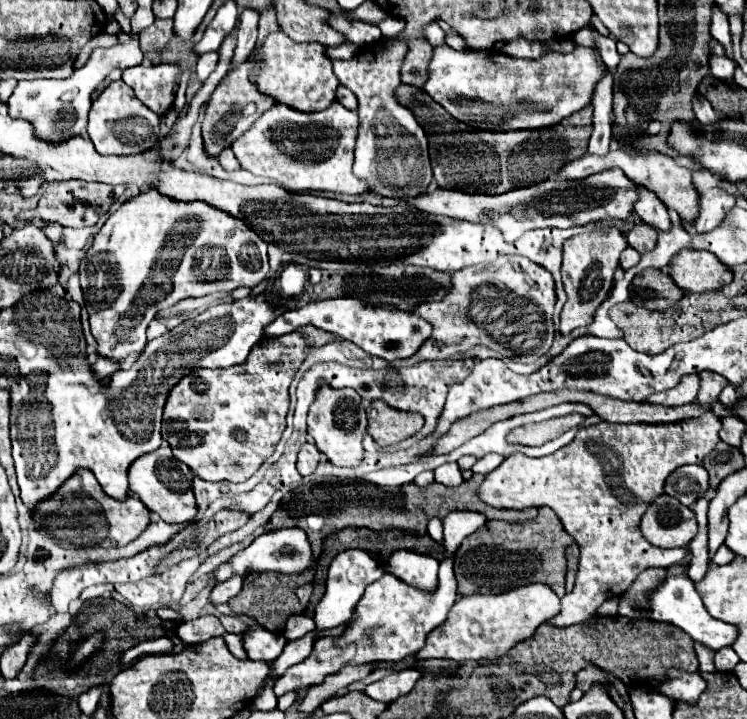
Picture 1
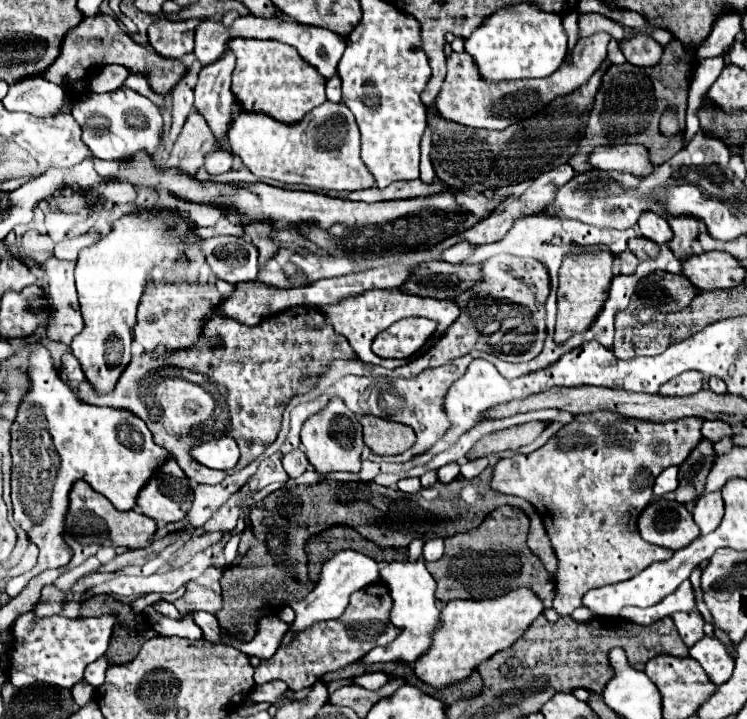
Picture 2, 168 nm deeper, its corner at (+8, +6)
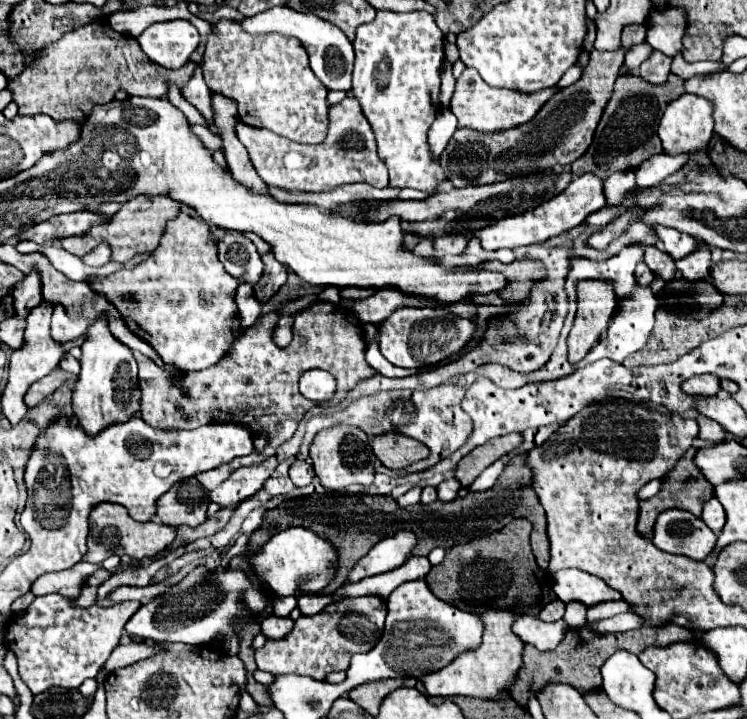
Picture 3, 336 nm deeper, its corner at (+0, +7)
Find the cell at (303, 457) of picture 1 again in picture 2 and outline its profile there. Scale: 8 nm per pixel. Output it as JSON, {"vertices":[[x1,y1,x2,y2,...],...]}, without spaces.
{"vertices":[[296,448,296,450,288,452,288,454,282,458,282,464,284,464,284,470,288,472,290,478,298,478,298,476,306,470,308,458,306,458,306,454,304,454,300,448]]}

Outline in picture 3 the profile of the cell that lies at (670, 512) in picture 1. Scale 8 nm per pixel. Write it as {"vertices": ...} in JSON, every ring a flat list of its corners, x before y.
{"vertices":[[674,509,664,511,656,519,652,543,660,551,706,561,706,557,714,551,716,535,702,519,690,515,688,511]]}

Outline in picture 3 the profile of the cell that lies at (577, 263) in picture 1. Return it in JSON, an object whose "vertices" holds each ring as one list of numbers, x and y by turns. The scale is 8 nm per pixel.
{"vertices":[[578,283,578,313,568,337,568,361,574,365,598,343,616,311,614,291,608,283]]}

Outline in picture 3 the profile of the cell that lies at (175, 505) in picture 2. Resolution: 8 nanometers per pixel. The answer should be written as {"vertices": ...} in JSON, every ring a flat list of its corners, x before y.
{"vertices":[[190,477,174,485,166,495,162,495,162,499,158,499,156,517,170,527,198,527,206,521,208,503,208,491,202,485,198,487,196,477]]}

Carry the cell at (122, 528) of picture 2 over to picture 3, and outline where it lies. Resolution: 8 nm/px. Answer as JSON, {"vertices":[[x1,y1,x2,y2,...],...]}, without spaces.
{"vertices":[[100,503,90,513,90,535,88,535,88,553,84,561,102,563,110,555,130,555,134,559,144,559,164,551,176,539,176,529,166,527,162,523,138,523,134,521,122,505,114,503]]}

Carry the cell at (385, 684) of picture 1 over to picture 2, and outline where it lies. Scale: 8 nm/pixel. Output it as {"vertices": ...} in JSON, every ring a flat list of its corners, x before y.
{"vertices":[[370,672,370,674,362,674,358,678,354,678,354,684,366,688,366,690,380,690,392,676,386,672]]}

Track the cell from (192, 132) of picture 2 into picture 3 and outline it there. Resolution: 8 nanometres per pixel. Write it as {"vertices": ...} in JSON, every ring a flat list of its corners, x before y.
{"vertices":[[130,199,126,201,120,211,112,217,112,223,108,223,106,227,94,227,90,231,90,235,84,237,70,237,70,239,62,239,62,247,78,257,88,255,94,247,98,247,100,243,110,245,112,251,112,259,116,263,126,263,130,261,134,255,144,253,144,251,154,251,158,247,158,241,162,237,162,227,166,225,168,219,174,219,174,215,180,211,178,203,170,203,170,199]]}

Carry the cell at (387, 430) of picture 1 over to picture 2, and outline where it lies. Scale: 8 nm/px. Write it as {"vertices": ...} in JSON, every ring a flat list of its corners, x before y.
{"vertices":[[372,414,360,418,364,426,364,444,376,454,400,454,414,444,414,430,394,420,384,420]]}

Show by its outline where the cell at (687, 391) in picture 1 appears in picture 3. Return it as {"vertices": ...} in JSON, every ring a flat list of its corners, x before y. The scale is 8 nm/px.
{"vertices":[[694,375,682,383,682,391,686,391,688,395,710,397,720,391,720,379,716,375]]}

